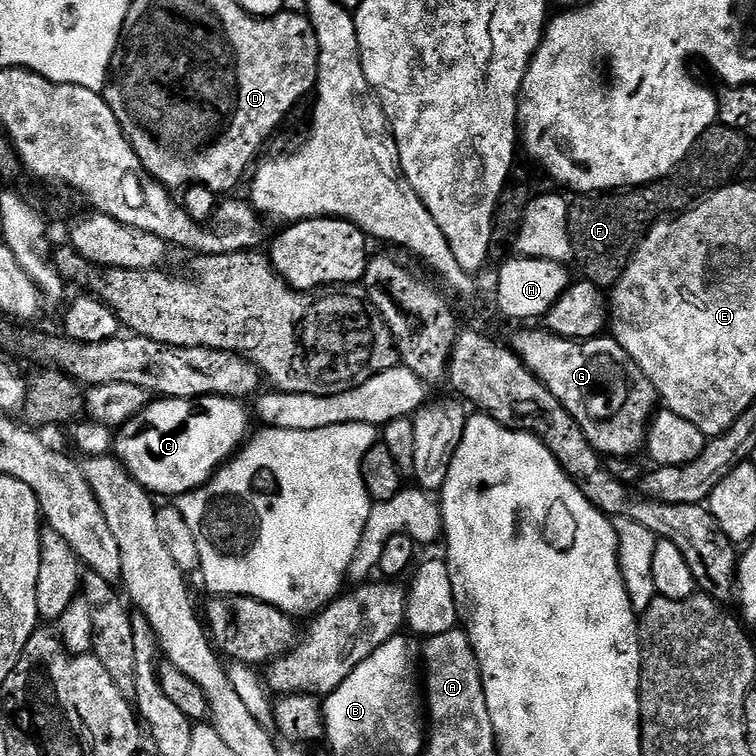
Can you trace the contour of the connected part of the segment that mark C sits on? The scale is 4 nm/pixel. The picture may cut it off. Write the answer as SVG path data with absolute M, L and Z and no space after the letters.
M199 396L196 400L153 399L115 433L114 455L141 486L157 497L182 497L207 484L216 475L216 469L240 451L249 435L250 412L244 406L229 396Z

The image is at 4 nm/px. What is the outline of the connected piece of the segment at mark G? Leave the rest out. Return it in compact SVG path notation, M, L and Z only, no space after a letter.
M543 327L517 328L520 329L510 339L516 355L545 384L550 394L562 402L578 426L582 426L592 447L605 457L635 457L636 451L645 447L648 426L658 400L641 372L631 367L620 372L620 343L608 334L592 340L567 340Z

